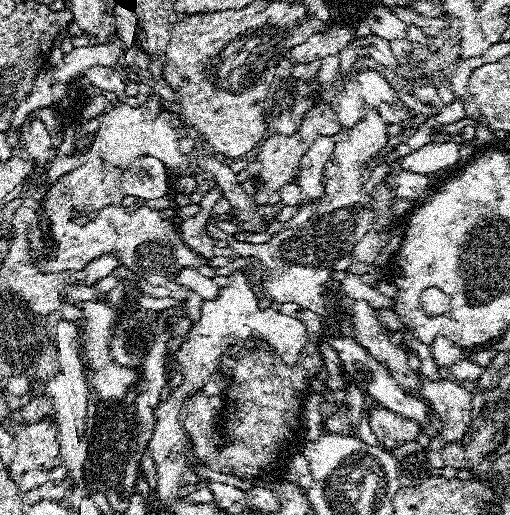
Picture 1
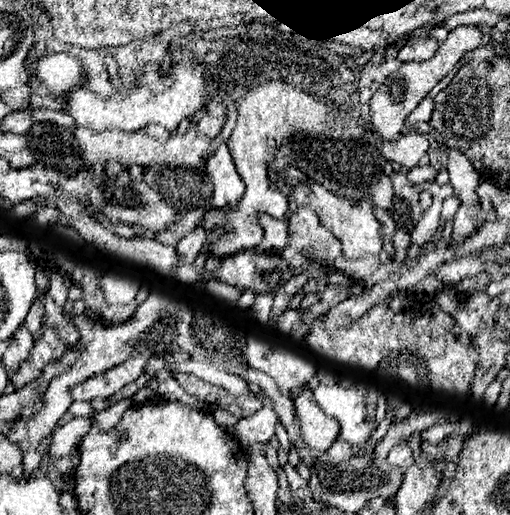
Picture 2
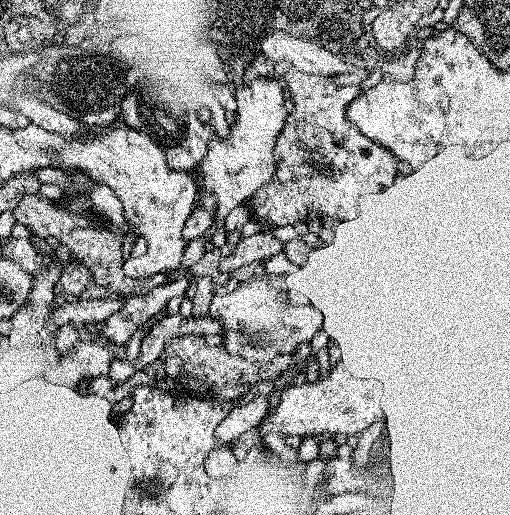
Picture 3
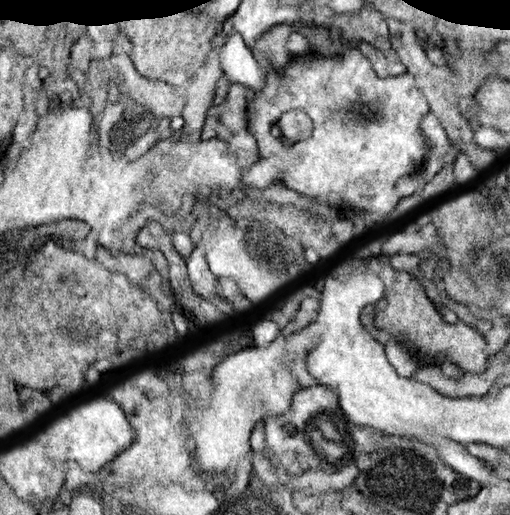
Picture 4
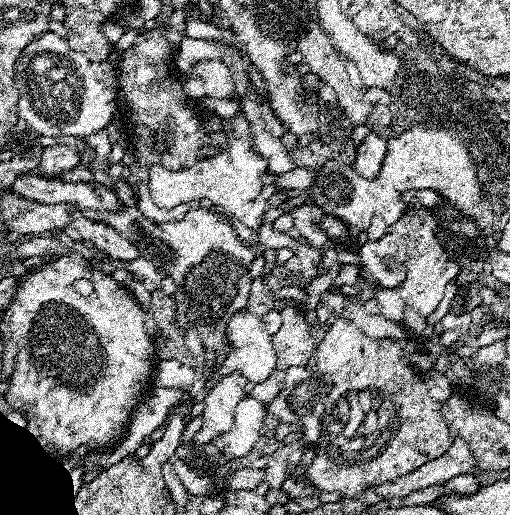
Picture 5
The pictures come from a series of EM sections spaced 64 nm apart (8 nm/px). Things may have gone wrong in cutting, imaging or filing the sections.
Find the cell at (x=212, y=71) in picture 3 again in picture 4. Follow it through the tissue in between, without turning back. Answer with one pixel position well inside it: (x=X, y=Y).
(x=262, y=467)

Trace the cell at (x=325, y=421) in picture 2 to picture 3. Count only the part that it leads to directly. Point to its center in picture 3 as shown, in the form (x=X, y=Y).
(x=259, y=327)

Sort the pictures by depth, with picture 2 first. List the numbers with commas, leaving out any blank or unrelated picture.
2, 5, 1, 4, 3

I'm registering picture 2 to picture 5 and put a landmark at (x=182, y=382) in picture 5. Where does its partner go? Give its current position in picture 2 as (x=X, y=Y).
(x=261, y=428)

